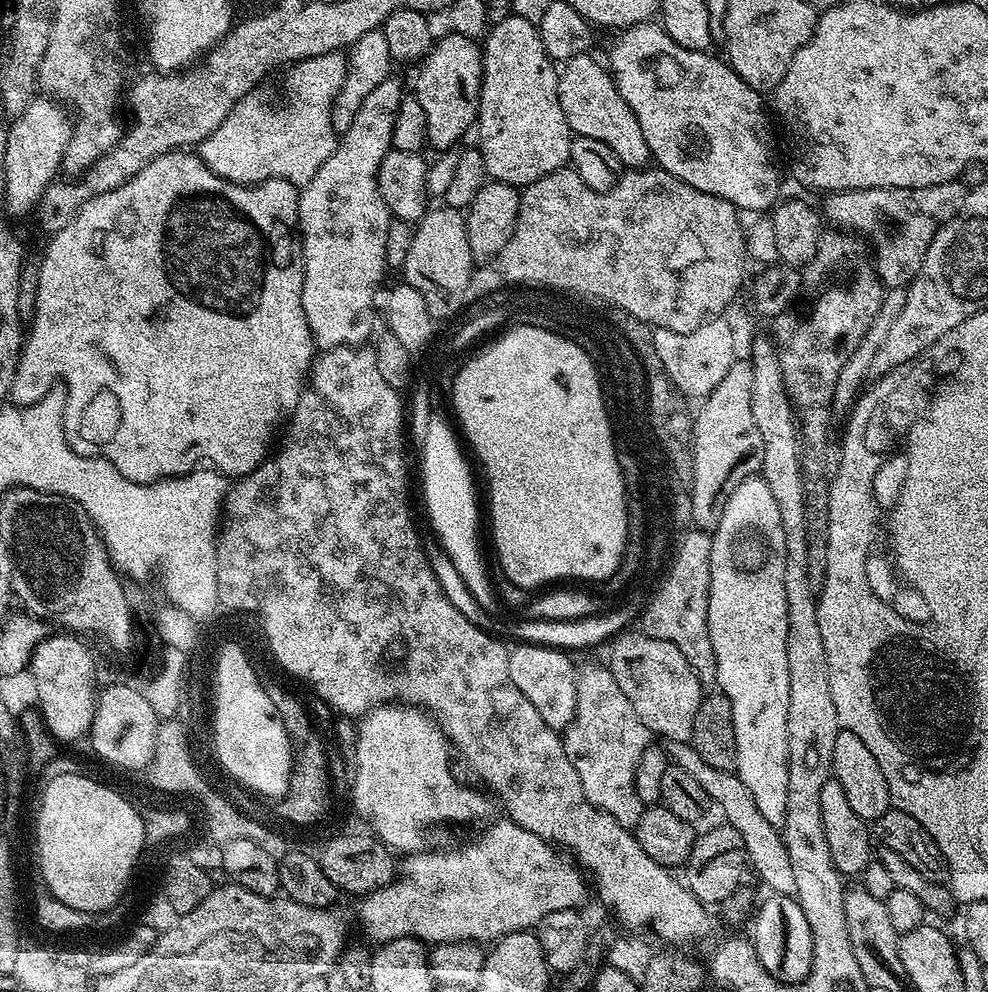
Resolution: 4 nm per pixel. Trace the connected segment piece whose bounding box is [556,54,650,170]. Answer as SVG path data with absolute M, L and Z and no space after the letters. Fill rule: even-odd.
M579 54L563 61L556 81L558 82L558 102L568 123L569 133L586 138L598 138L606 142L614 154L618 154L625 169L645 167L650 155L645 135L635 118L633 110L626 104L626 98L616 89L612 74L603 63L601 65L591 54Z

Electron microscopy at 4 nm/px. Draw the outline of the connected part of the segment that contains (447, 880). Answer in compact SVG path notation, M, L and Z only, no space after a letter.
M501 818L481 836L457 848L428 851L405 855L396 879L359 901L360 924L377 945L407 936L423 940L428 946L459 941L495 942L512 932L535 929L540 920L554 910L579 909L590 896L585 873L569 853L538 838L538 834L530 834L530 830L522 830L522 826L507 818Z

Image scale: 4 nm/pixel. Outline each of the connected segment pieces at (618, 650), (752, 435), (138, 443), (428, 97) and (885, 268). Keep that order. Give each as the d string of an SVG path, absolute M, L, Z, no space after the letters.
M621 630L607 641L608 660L606 667L611 670L618 690L630 698L634 714L657 737L665 736L668 742L691 741L694 730L694 714L702 699L700 680L692 673L693 665L670 642L662 642L653 636L645 636L643 631Z
M736 358L718 386L702 400L702 434L695 433L690 445L694 454L694 488L702 490L718 488L730 466L738 474L738 483L760 472L764 447L750 411L750 390L754 382L751 359Z
M177 150L167 152L150 166L146 166L134 178L130 178L122 186L110 190L106 194L92 196L78 210L75 218L70 222L70 226L55 229L52 241L48 244L48 249L44 252L44 261L40 264L40 273L36 276L34 287L36 289L36 314L31 317L29 327L26 332L23 349L20 353L20 361L16 367L16 377L12 383L10 400L13 405L27 406L36 404L43 396L47 396L53 391L55 380L64 380L63 387L66 389L66 399L64 402L64 440L80 456L89 458L99 458L109 460L118 470L118 474L125 476L130 482L138 486L152 486L157 480L165 480L167 476L182 476L185 472L193 471L201 466L207 466L215 471L223 472L229 478L239 478L250 474L269 455L270 447L268 443L272 440L272 435L276 432L276 427L283 425L291 417L296 409L296 403L301 392L304 391L305 383L310 375L310 369L314 363L314 341L312 331L306 322L306 314L302 310L302 282L304 281L304 261L302 259L302 248L298 243L298 236L294 229L298 224L298 200L294 195L294 185L288 180L261 180L259 184L251 186L246 184L236 184L232 180L222 178L206 166L206 162L200 159L199 155L192 150Z
M449 31L435 41L419 65L414 95L426 110L428 144L436 150L448 150L464 136L468 127L475 125L480 111L480 86L484 83L484 57L477 41Z
M959 179L947 180L934 186L921 188L856 188L853 192L829 192L823 197L822 216L829 225L840 230L851 230L870 245L870 256L874 261L876 275L880 277L885 289L903 289L916 279L922 262L926 258L926 250L930 246L932 236L941 224L958 214L966 195L966 188L960 185Z

